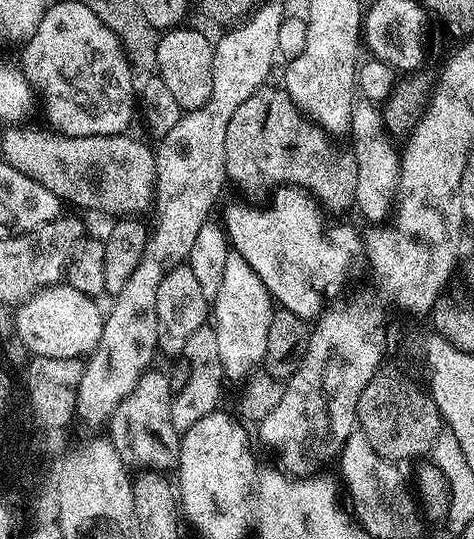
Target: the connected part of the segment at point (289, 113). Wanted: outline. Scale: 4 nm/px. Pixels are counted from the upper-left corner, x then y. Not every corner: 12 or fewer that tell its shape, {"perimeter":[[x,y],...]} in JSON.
{"perimeter":[[286,90],[225,128],[227,176],[355,206],[357,164]]}

